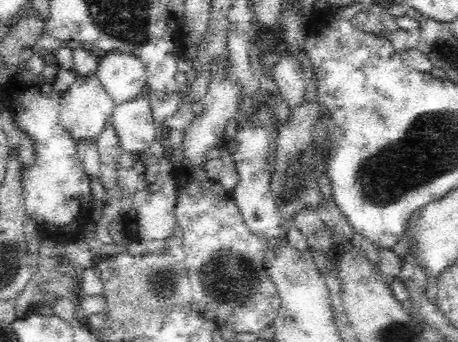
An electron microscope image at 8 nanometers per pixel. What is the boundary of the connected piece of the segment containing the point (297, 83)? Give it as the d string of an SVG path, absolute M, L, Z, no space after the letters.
M287 52L272 68L273 80L278 86L281 98L289 108L298 107L305 100L305 75L297 56Z

